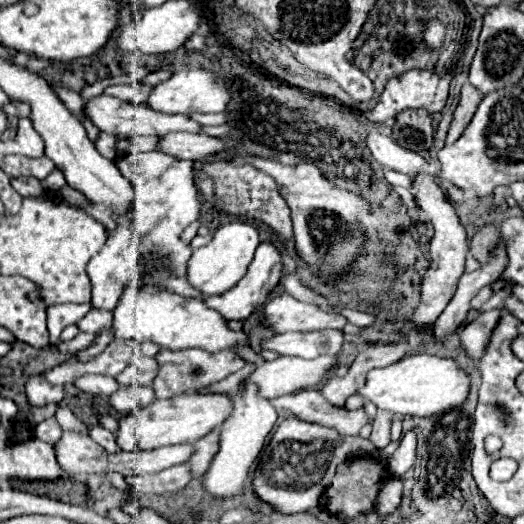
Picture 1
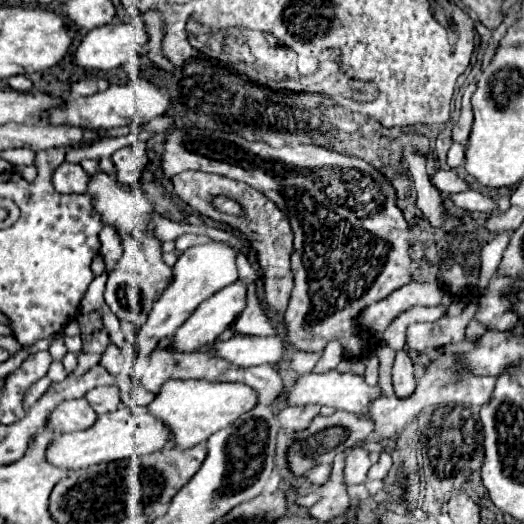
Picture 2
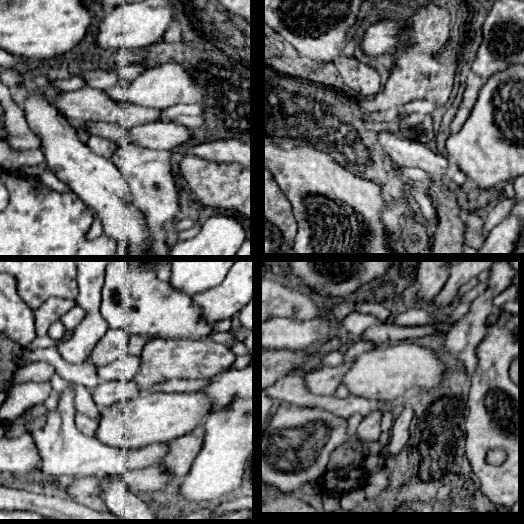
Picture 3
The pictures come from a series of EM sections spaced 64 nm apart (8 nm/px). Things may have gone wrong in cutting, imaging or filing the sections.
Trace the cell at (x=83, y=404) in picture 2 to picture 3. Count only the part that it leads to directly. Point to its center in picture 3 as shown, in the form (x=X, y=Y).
(x=88, y=427)

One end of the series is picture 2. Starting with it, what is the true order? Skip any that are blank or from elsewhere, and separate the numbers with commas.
2, 3, 1

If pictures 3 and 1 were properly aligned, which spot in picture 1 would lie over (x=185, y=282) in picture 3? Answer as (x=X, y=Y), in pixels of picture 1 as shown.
(x=196, y=287)

